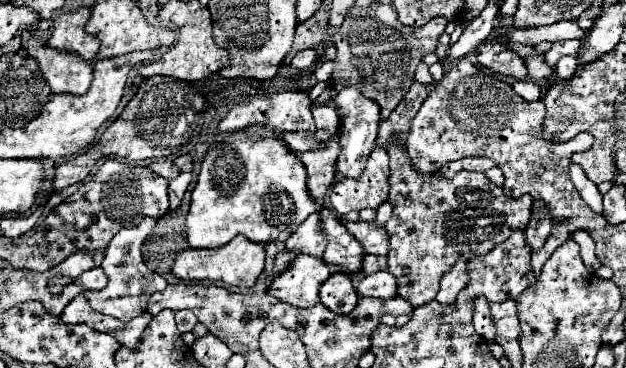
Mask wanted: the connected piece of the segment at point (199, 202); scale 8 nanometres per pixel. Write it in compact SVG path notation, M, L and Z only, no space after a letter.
M249 127L245 131L229 133L211 147L203 159L187 215L189 245L213 249L229 243L237 233L253 243L285 241L299 223L314 213L319 215L322 231L329 241L323 261L341 267L345 273L361 273L365 249L353 235L349 235L332 210L309 199L305 183L305 165L283 139L275 135L275 131L267 127Z

